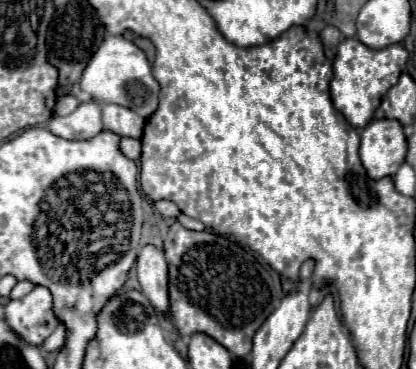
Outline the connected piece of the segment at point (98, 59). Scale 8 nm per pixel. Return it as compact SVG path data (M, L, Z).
M108 35L102 41L80 77L80 89L98 103L116 103L128 107L144 119L148 119L158 107L158 83L152 77L144 51L120 35Z

